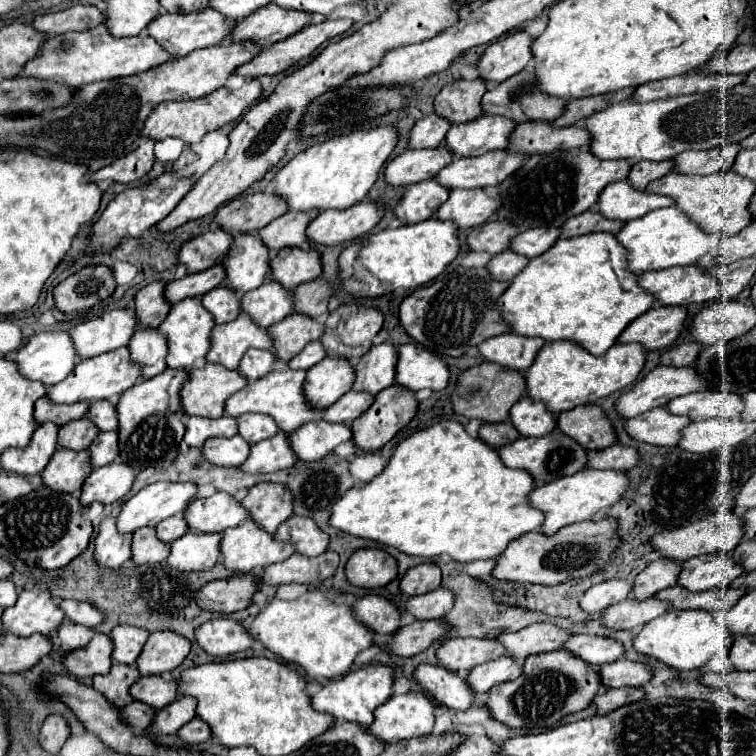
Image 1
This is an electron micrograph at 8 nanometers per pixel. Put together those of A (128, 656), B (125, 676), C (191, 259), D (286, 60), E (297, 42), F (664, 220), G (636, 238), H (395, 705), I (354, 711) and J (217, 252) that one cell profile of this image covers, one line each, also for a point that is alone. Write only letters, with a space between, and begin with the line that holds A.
A
B
C J
D E
F G
H
I

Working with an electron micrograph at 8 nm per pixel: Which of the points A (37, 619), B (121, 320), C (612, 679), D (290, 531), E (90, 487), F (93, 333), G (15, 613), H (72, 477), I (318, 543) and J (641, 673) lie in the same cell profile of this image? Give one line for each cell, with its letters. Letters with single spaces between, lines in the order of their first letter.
A G
B F
C J
D I
E
H

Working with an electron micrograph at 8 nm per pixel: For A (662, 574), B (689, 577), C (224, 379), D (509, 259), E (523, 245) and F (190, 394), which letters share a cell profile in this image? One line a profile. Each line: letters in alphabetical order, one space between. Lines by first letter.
A
B
C F
D
E

